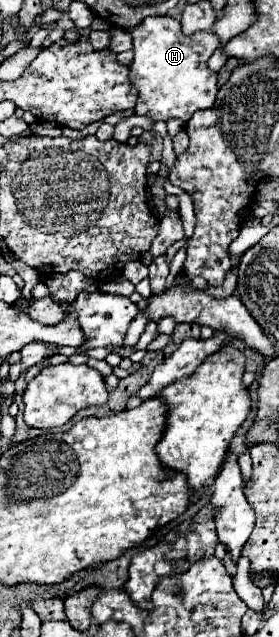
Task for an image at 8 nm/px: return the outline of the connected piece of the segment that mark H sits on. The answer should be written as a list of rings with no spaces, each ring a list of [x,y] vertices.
[[[157,16],[157,18],[145,18],[141,26],[135,26],[131,32],[133,38],[133,62],[129,64],[129,78],[135,90],[139,92],[135,114],[149,116],[151,120],[169,120],[169,118],[179,118],[187,122],[193,112],[211,108],[217,96],[217,74],[207,68],[207,60],[211,54],[221,46],[219,38],[213,32],[197,32],[191,36],[185,36],[181,32],[179,20],[171,16]]]

